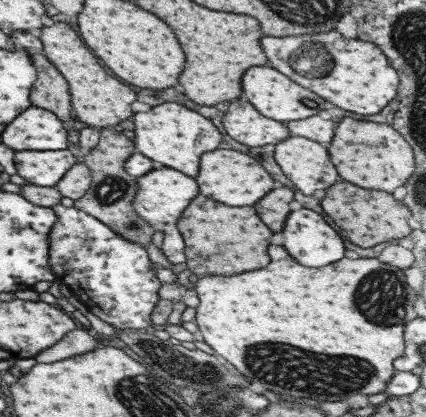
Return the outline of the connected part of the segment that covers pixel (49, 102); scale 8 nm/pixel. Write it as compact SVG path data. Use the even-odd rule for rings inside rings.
M27 53L36 69L36 78L29 90L30 105L43 107L61 121L69 119L72 107L65 78L44 55Z

